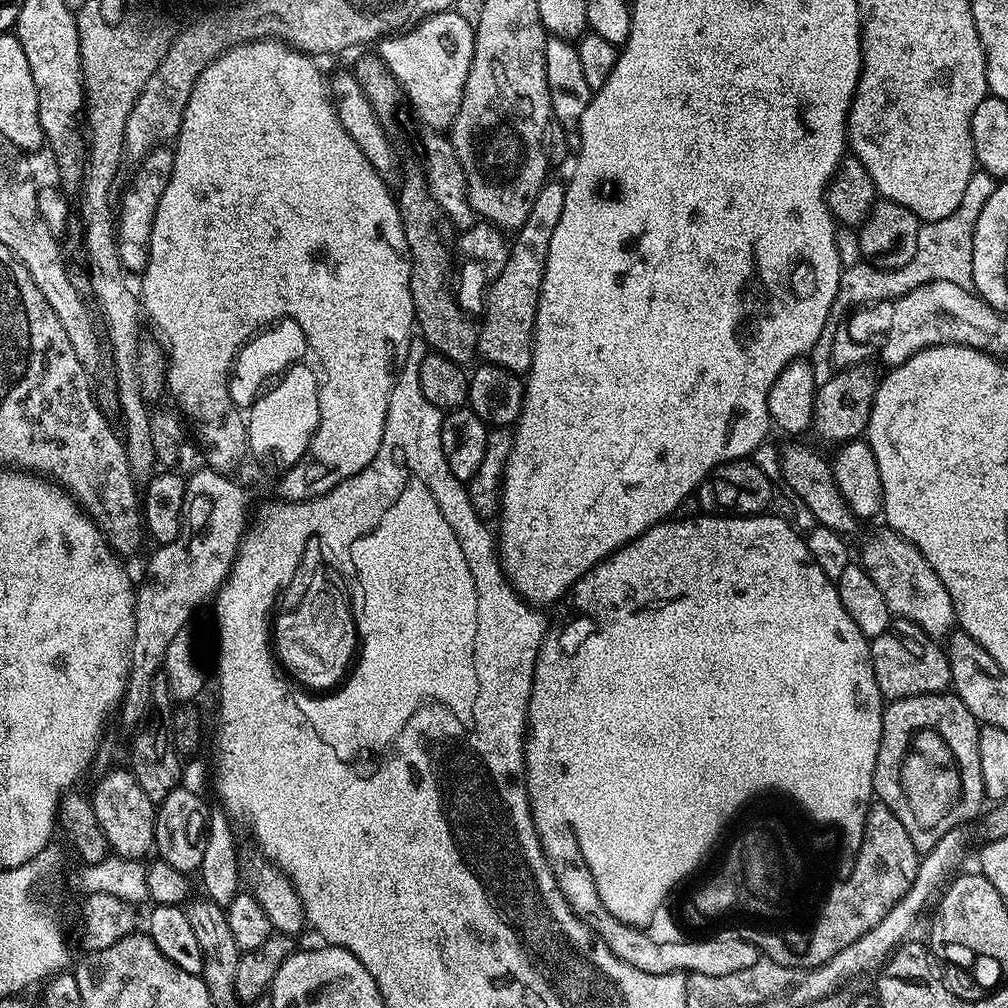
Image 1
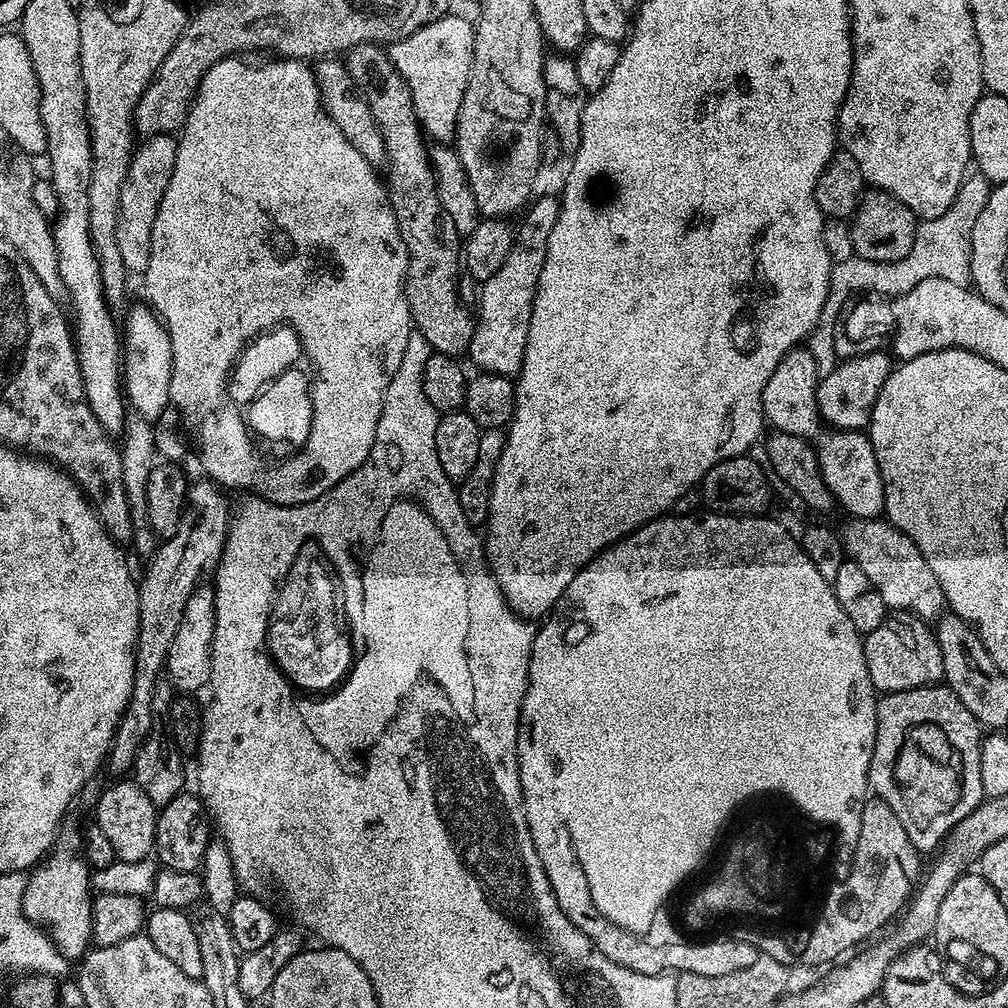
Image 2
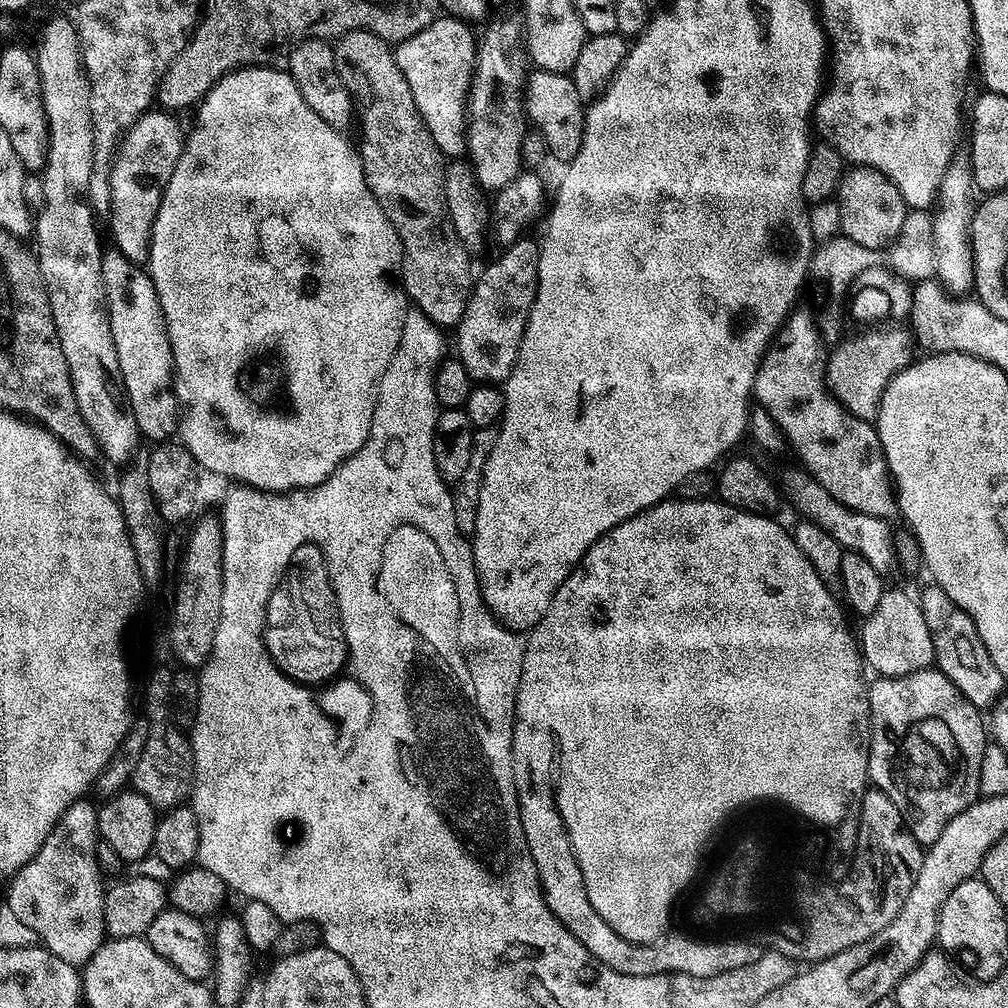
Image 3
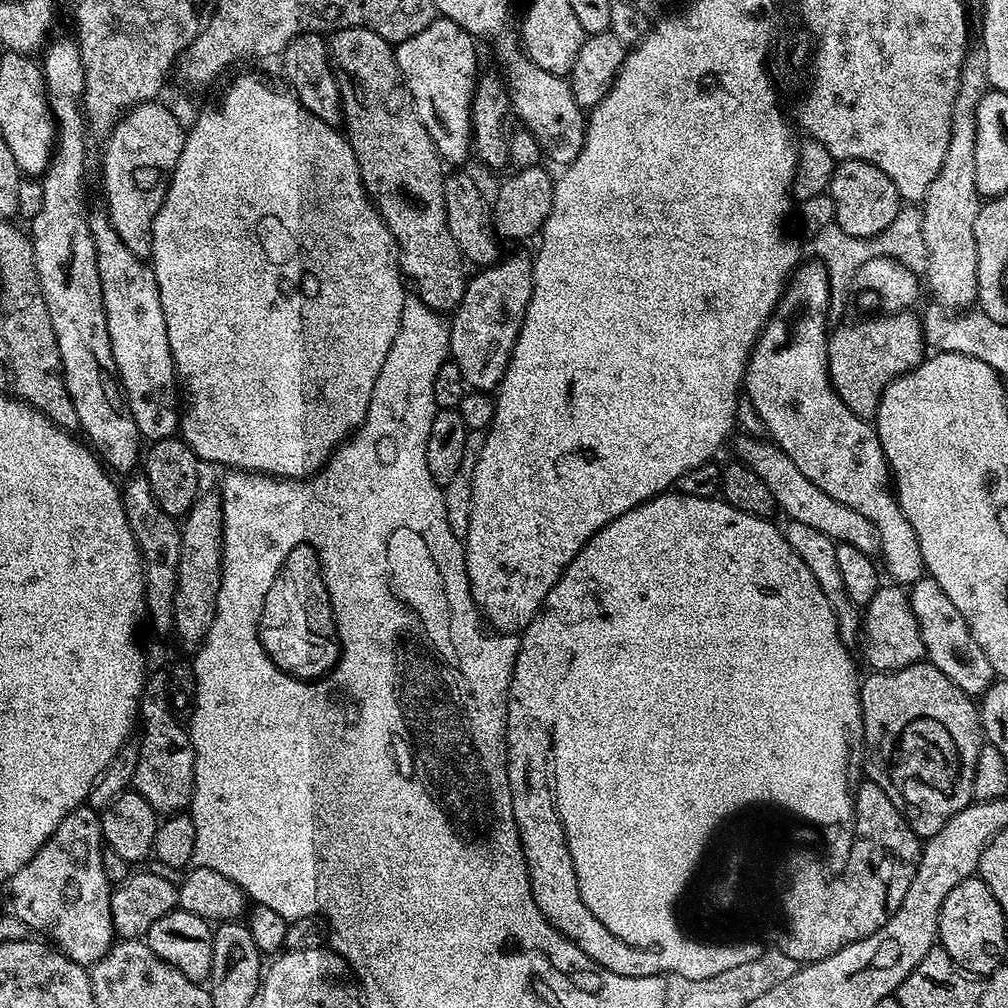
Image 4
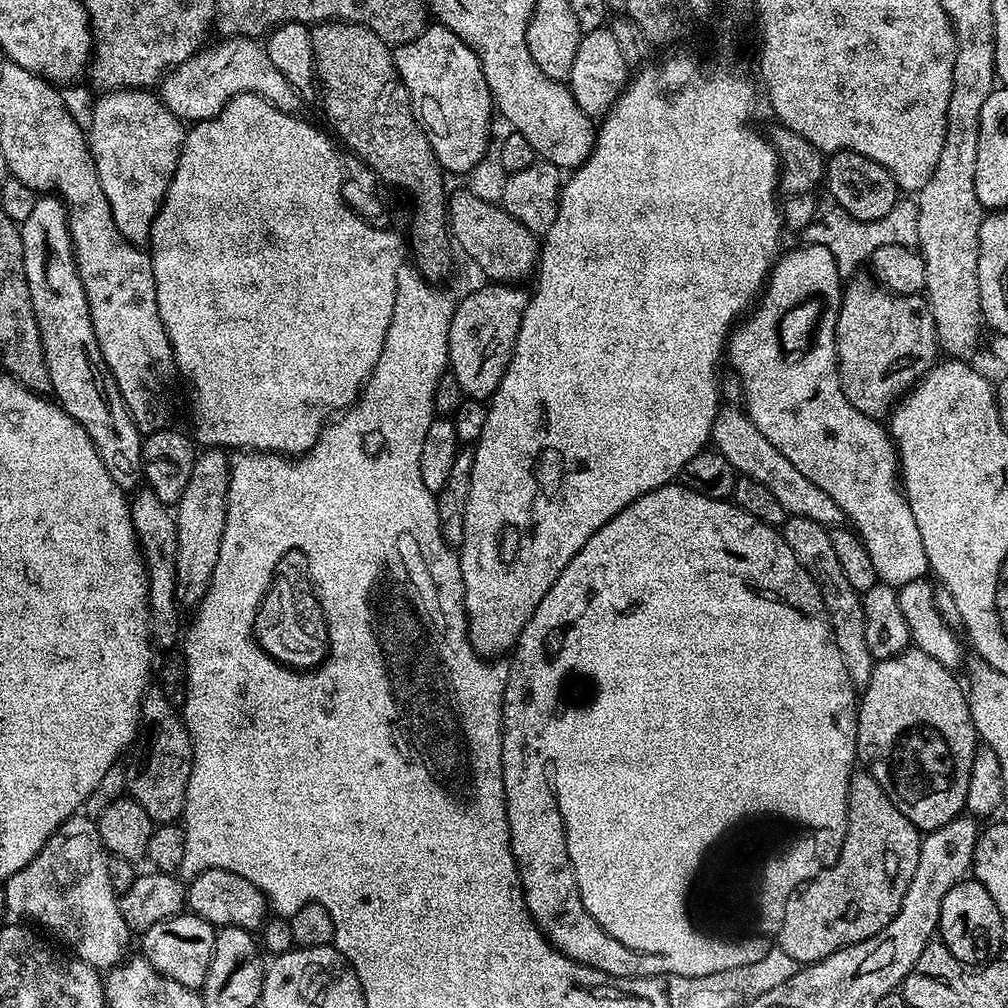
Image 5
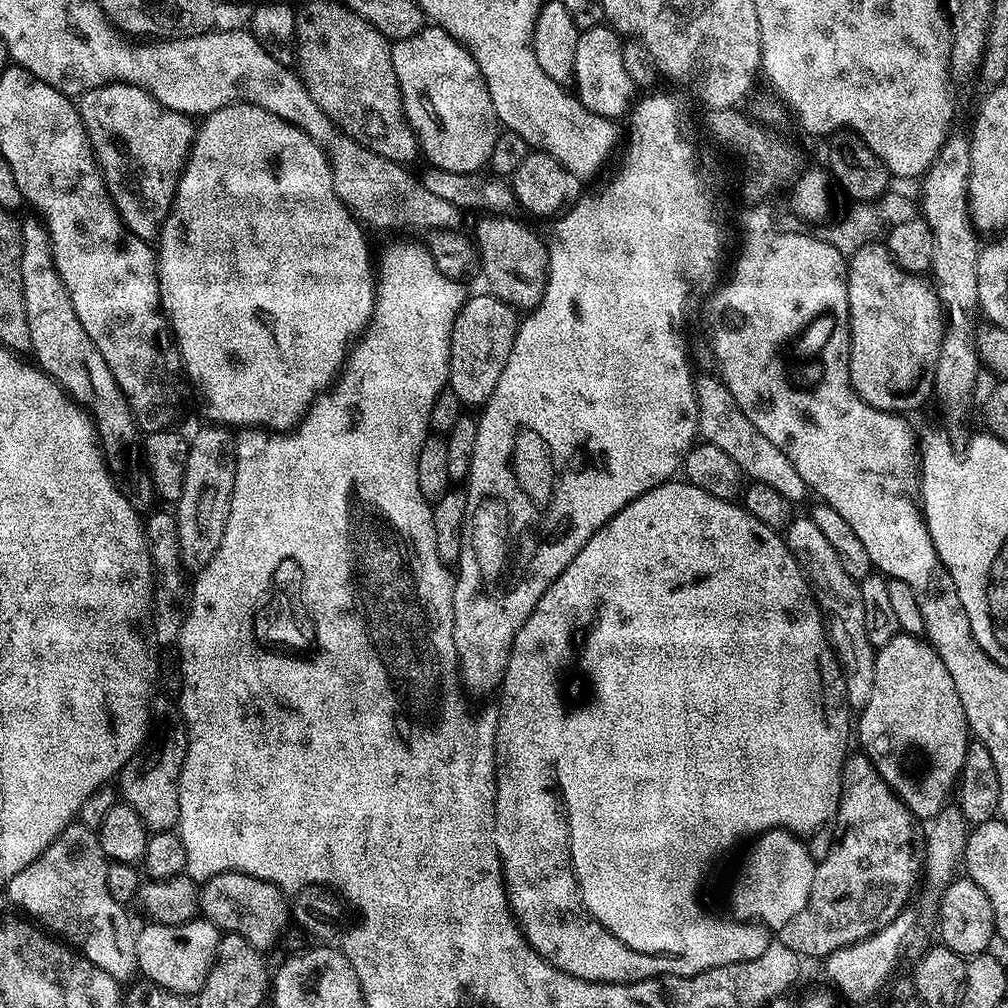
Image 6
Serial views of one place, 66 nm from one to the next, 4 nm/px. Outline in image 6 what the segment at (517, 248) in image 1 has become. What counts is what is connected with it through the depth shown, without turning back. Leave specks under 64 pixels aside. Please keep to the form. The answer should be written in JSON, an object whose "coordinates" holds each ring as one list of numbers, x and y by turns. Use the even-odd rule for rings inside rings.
{"coordinates":[[469,295,460,313,456,315,454,330,450,338,450,362,448,363,447,387,458,394,461,405,476,404,483,406,490,398,514,346,518,327,518,312,512,305,498,297]]}

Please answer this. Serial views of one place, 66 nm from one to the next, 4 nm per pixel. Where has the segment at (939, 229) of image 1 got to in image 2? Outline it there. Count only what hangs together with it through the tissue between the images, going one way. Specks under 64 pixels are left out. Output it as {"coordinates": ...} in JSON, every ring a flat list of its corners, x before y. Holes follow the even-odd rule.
{"coordinates":[[969,175,963,186,960,187,960,195,951,210,933,220,920,220,917,223,910,254,906,254,906,258,902,258,898,262,879,264,873,260,853,258,837,263,832,269,832,281,828,287,828,297,820,315,820,324,826,326,826,324,834,323,836,315,841,311,840,316,849,301,856,296,855,292,895,298,906,294,906,290,914,290,914,286,918,286,918,282,922,282,922,278,946,278,946,282,971,285,972,235,974,226,978,222,978,214,982,214,982,206,986,206,988,195,992,193,992,189,993,185,984,176]]}

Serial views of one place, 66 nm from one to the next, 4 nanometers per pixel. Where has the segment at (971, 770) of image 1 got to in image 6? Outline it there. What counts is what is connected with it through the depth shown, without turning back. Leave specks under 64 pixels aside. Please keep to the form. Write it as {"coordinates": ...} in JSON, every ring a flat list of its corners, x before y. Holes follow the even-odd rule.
{"coordinates":[[898,634,877,651,874,691,858,716,858,740,859,736,863,755,876,767,878,774,882,774,913,816,927,822,943,811,949,803,948,795,951,792,953,795,957,787,962,764,966,762,970,733,966,710,962,710,962,698,958,698,958,690,954,690,954,678,950,678,946,662,942,662,927,639,916,634]]}

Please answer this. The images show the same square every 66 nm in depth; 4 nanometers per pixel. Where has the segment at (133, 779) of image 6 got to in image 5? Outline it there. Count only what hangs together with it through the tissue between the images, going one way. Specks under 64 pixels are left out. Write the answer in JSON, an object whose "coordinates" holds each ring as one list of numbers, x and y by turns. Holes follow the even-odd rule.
{"coordinates":[[150,686,145,690,144,701,140,703,140,719,143,731,145,733,148,731,149,742,164,752,144,752,141,756,133,758,132,765,129,763,126,768,126,782,128,783,126,792,131,799,138,802,138,806,142,806,142,810,146,810,146,814,150,814,153,825,175,824,184,814,186,786,190,782,190,770,192,769,192,753,188,750,184,750,184,752,168,751,178,747,179,744,187,745,189,743,188,727,184,725,177,705,167,700,166,694,163,693,160,686]]}

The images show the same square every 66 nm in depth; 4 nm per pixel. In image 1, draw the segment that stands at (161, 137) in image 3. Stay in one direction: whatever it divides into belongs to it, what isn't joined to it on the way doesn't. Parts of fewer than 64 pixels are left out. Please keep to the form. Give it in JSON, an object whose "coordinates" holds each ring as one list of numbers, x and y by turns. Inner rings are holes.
{"coordinates":[[171,147,156,148,151,155,144,157,140,168,132,180,132,188,128,189,122,208,118,210,116,225,116,245,125,272,129,274,143,273,148,265,148,247,150,234,154,230,154,214,158,214,158,202,162,202,162,194,166,194,166,186,170,182,170,174,174,170,174,152]]}

